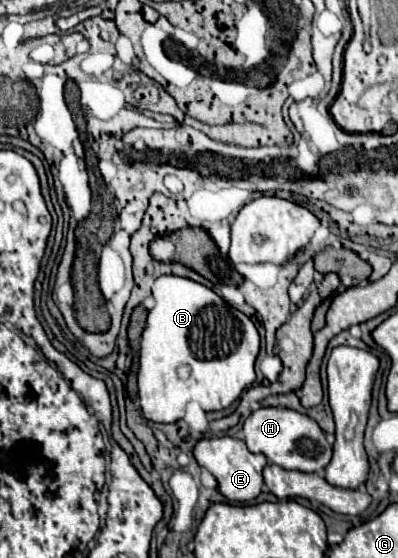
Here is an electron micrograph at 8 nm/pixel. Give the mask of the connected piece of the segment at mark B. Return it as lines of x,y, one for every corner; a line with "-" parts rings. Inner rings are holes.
173,274
161,276
153,284
155,306
147,314
147,324
140,343
139,370
137,373
138,397
143,416
151,422
177,422
185,416
189,402
199,402
205,412
223,410
231,406
243,390
255,382
255,358
259,354
259,332
255,324
239,310
229,306
211,288
197,284
189,278
177,278
-
189,364
191,374
187,380
177,376
177,366

